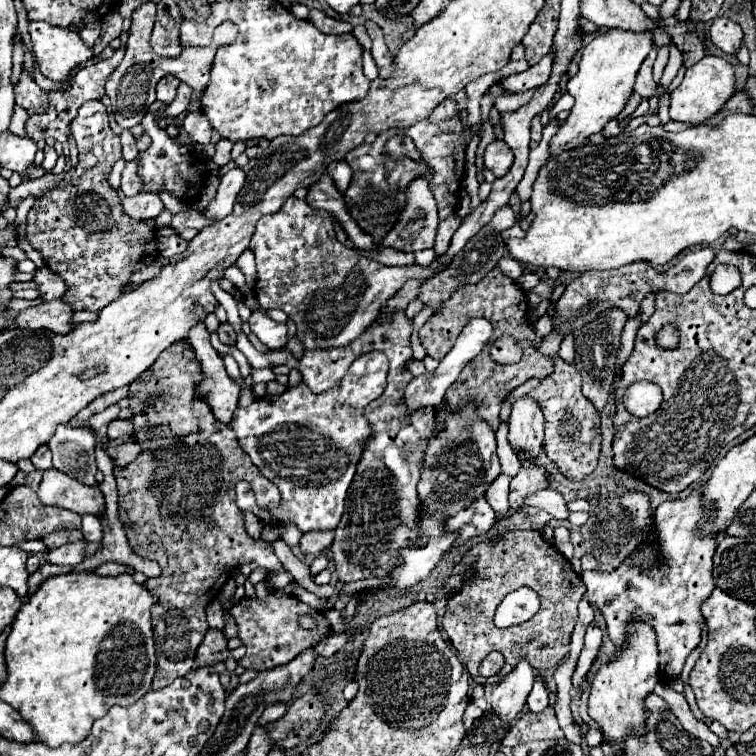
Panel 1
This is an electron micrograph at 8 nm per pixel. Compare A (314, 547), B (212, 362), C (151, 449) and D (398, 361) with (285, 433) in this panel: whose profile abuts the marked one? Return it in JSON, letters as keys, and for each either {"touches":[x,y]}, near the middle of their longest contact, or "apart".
{"A":{"touches":[318,530]},"B":{"touches":[232,415]},"C":{"touches":[249,482]},"D":{"touches":[367,438]}}

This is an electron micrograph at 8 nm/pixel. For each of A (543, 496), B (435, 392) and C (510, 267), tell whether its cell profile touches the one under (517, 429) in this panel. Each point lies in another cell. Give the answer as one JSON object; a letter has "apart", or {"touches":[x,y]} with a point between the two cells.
{"A":"apart","B":"apart","C":"apart"}

